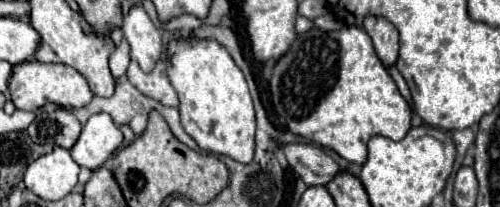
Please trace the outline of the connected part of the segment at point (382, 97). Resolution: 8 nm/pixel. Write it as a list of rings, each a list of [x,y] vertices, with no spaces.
[[[345,25],[337,31],[321,31],[315,27],[307,33],[297,35],[289,51],[275,61],[269,87],[275,111],[285,119],[287,129],[325,149],[333,149],[349,163],[363,163],[363,155],[367,151],[365,145],[373,135],[401,141],[411,129],[411,109],[401,97],[395,81],[379,61],[371,37],[361,27]]]

